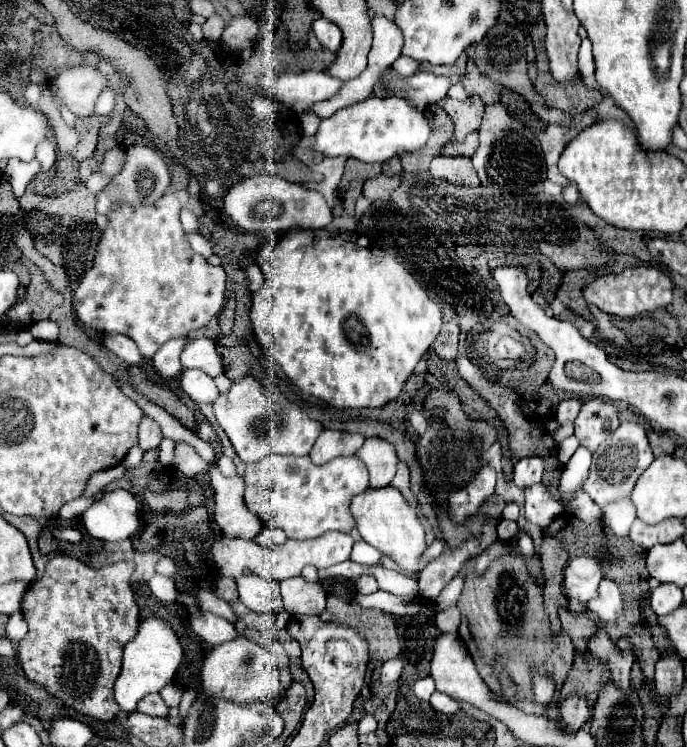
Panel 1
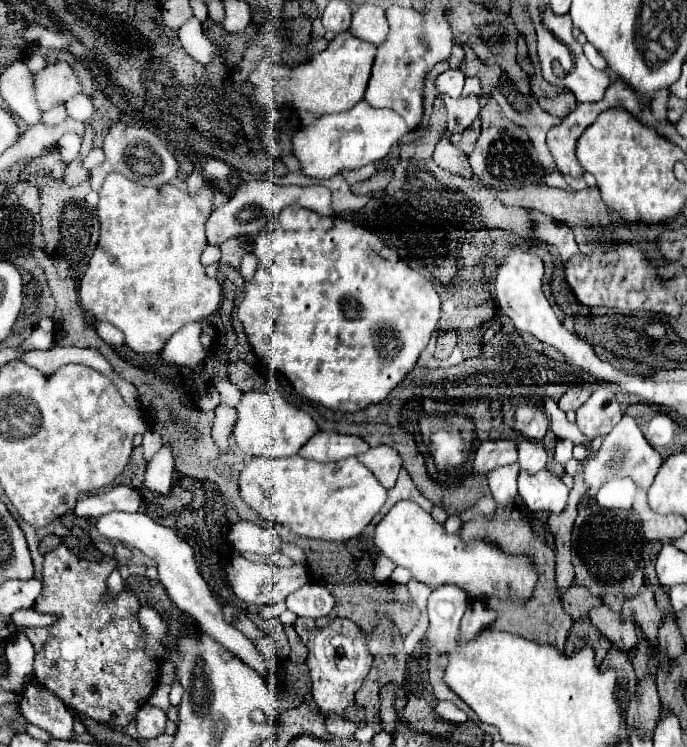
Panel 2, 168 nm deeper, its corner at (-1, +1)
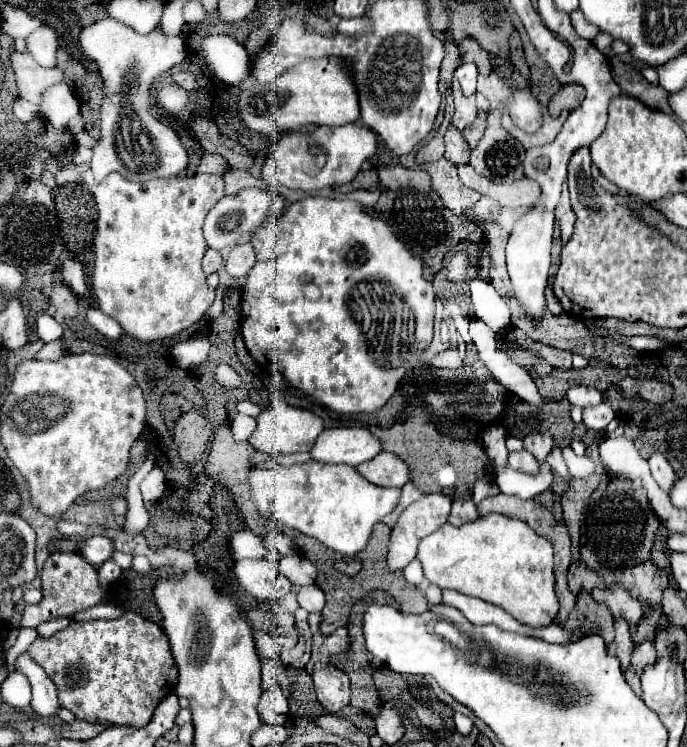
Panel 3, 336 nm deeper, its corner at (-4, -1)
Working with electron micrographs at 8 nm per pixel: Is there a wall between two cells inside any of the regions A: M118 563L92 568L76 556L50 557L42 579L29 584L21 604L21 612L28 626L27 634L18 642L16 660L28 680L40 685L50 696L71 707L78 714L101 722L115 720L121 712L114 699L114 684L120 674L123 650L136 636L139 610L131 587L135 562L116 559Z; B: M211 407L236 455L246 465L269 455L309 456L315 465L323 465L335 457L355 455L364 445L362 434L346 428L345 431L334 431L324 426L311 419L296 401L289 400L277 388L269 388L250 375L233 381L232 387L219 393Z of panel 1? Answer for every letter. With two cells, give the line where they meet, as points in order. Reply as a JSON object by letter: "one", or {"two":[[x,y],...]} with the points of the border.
{"A":"one","B":{"two":[[326,426],[313,443],[308,453],[309,455]]}}

